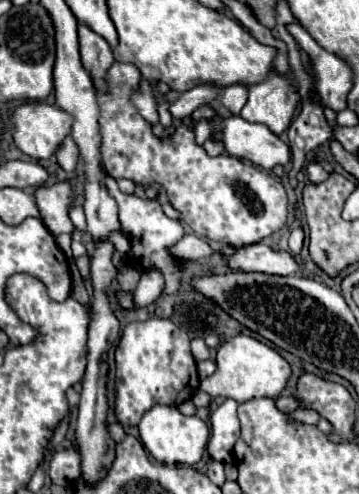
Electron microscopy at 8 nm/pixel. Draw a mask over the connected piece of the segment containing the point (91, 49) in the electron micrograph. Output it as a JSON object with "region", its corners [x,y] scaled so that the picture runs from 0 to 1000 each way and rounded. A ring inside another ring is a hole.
{"region":[[[217,53],[217,73],[223,73],[223,109],[234,138],[251,146],[267,182],[301,186],[295,146],[318,126],[301,85],[284,73],[262,69],[245,53]]]}

